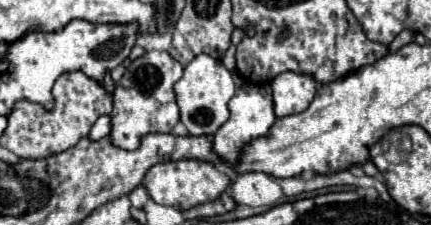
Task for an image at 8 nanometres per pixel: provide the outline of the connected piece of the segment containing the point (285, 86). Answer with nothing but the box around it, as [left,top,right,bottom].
[273,71,317,117]

